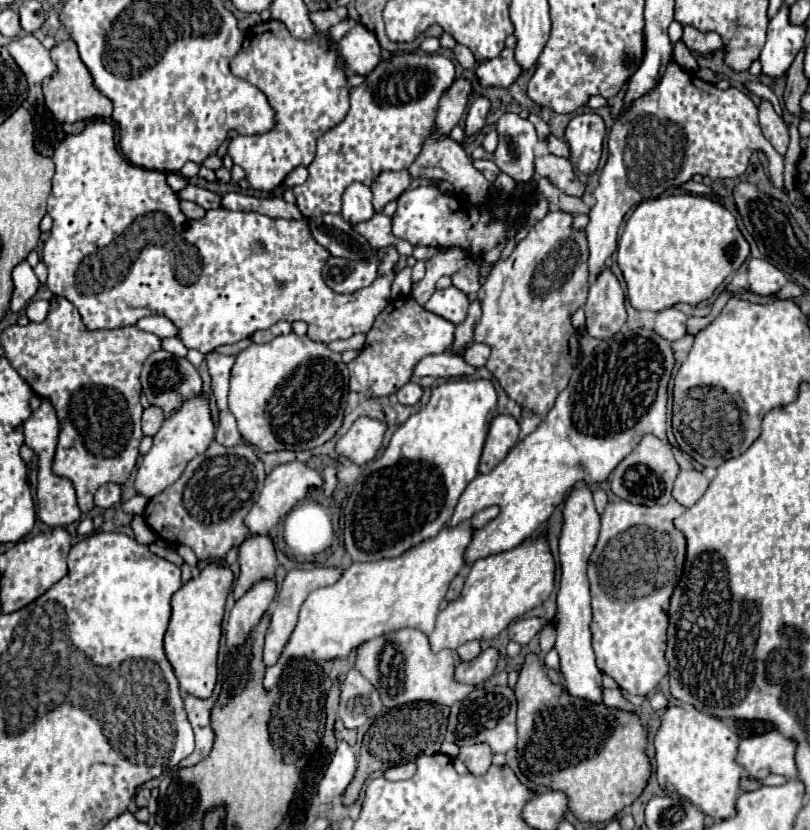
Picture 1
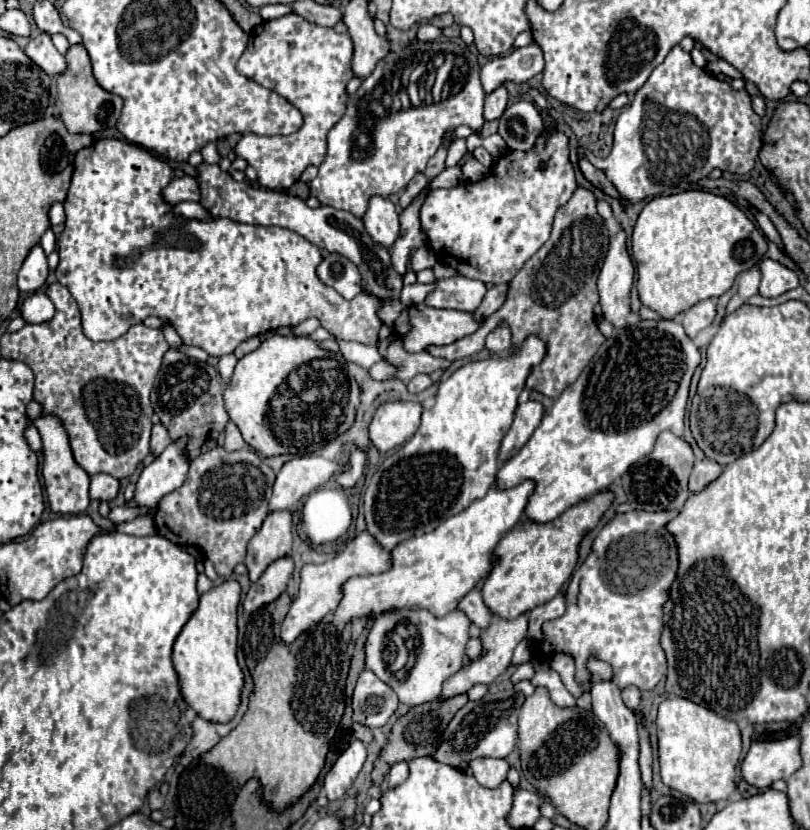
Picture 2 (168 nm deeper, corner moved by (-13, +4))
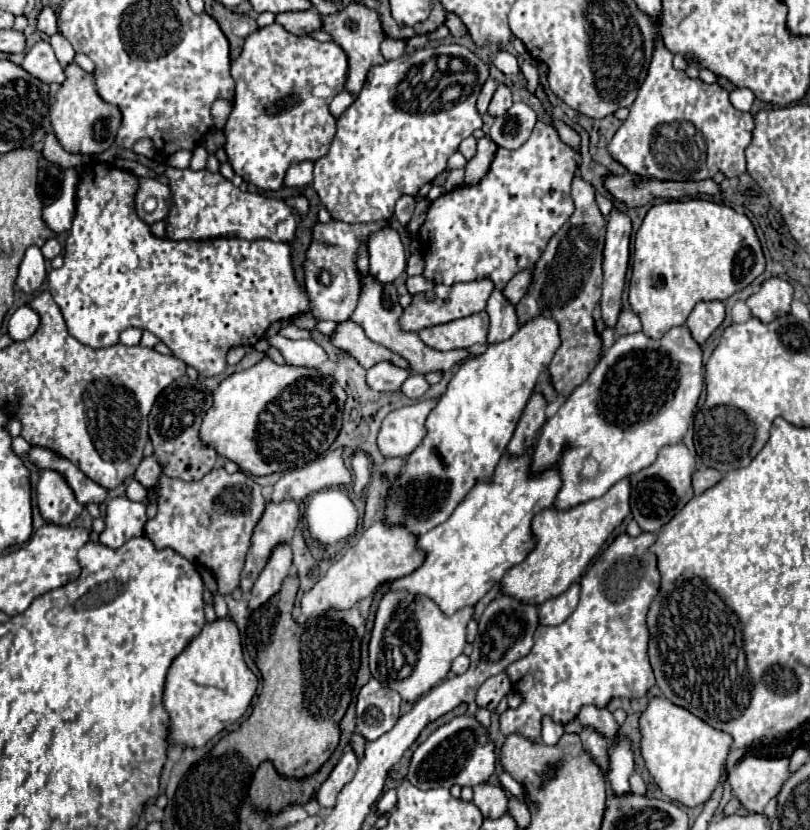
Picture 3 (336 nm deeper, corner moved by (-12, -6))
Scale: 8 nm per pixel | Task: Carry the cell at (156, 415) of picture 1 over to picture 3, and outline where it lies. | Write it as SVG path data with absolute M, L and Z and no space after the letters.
M149 455L141 461L137 473L135 473L135 479L143 483L143 487L153 487L157 483L157 477L163 475L163 469L161 469L161 463L157 461L155 455Z

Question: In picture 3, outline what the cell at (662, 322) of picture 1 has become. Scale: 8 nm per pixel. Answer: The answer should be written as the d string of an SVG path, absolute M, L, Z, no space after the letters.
M709 301L709 303L697 303L687 319L687 327L691 331L691 337L701 345L709 339L709 335L723 323L725 319L725 307L721 301Z

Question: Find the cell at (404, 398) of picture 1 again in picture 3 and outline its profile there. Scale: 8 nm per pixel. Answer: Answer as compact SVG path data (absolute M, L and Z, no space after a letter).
M413 373L413 375L403 383L403 387L401 387L401 391L403 391L409 399L421 399L427 389L429 389L429 383L425 381L423 375L417 375L417 373Z

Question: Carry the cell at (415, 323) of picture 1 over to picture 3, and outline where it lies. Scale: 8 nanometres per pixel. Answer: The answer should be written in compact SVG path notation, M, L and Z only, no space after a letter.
M485 311L455 319L443 325L425 327L419 331L419 337L425 345L437 351L451 351L451 349L469 349L475 343L485 343L487 339L487 325L489 317Z

